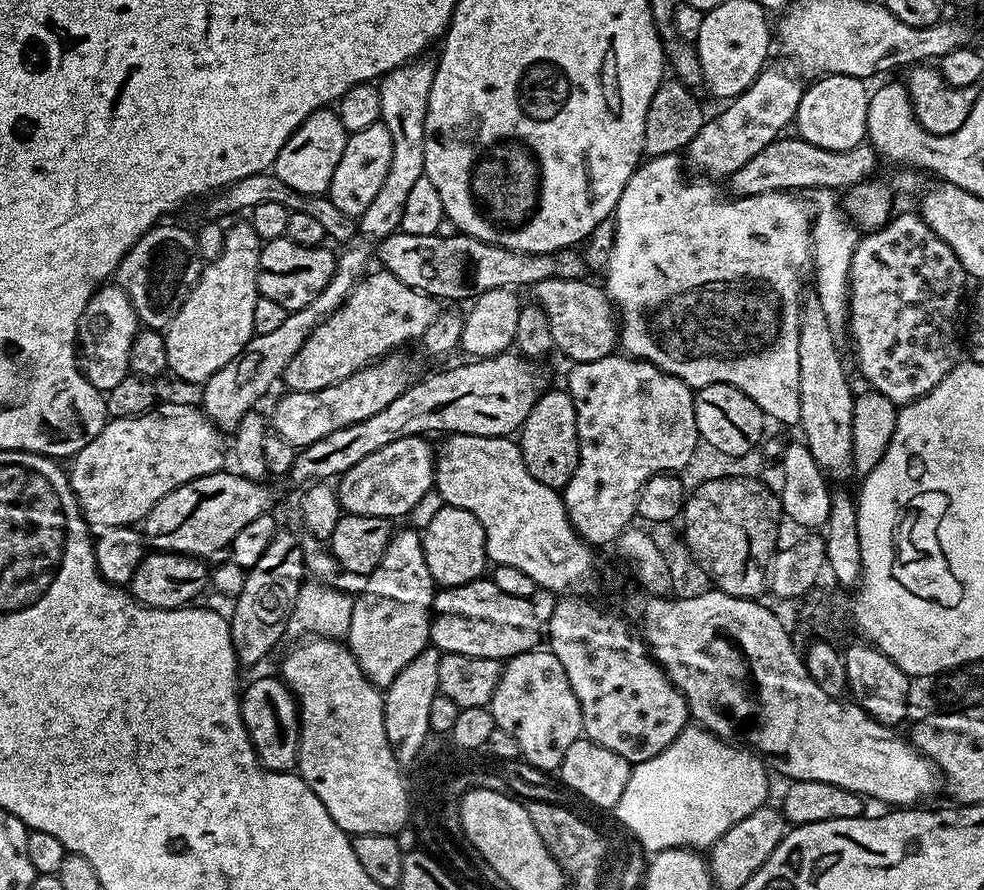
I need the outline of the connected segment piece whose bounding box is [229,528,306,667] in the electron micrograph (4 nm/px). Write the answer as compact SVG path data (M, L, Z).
M284 528L279 529L270 545L258 562L245 573L246 578L242 592L234 599L233 610L230 611L229 624L231 626L231 642L234 643L237 661L244 667L252 666L264 659L274 647L282 634L287 633L288 618L296 604L300 588L306 580L304 555L302 554L300 539Z

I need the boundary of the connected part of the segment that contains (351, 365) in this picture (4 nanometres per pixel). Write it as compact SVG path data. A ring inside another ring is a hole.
M383 270L369 271L354 286L354 290L344 299L342 306L334 310L326 319L317 326L302 342L302 350L290 358L290 366L286 366L282 377L283 387L289 392L317 392L323 388L334 386L346 378L350 378L367 364L375 364L385 356L395 353L403 344L419 341L423 336L426 326L434 322L436 315L442 311L441 305L435 296L425 296L422 292L415 292L410 286L398 282L394 274Z

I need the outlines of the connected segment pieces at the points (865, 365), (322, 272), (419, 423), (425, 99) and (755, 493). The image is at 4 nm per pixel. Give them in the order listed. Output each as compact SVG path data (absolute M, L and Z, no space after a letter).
M915 211L904 212L901 216L893 215L881 228L859 237L848 276L846 324L847 327L852 327L852 340L856 343L856 364L860 367L860 372L871 391L885 395L897 406L903 406L934 390L934 386L938 386L938 382L942 382L942 378L946 378L946 374L950 374L950 370L956 367L961 359L960 344L956 339L960 336L960 307L964 304L964 280L966 281L966 273L962 262L958 262L954 250L950 250L950 246L946 246L946 242L942 242L942 238L938 238L938 234L934 234L934 230L930 230L930 226L926 226L926 222Z
M287 238L269 240L260 250L256 291L260 296L278 302L278 306L282 306L289 313L296 312L314 302L318 294L322 294L336 269L336 257L337 253L331 252L328 246L307 248Z
M509 350L499 356L476 358L468 363L472 364L460 364L457 368L436 372L425 380L417 379L405 392L398 394L386 410L378 410L378 414L362 422L334 430L334 434L326 434L326 438L299 449L290 480L304 486L309 482L339 478L362 458L407 436L427 437L428 432L444 432L511 437L519 433L534 402L546 388L543 378L532 369L535 368L533 361Z
M421 54L414 60L387 72L379 81L382 98L382 123L390 130L392 153L390 170L378 189L378 194L370 201L370 206L358 217L358 232L371 242L385 240L389 234L399 229L402 222L402 210L406 207L406 198L410 189L424 175L426 166L426 110L430 102L430 86L434 86L437 57Z
M730 477L728 479L710 480L698 486L684 501L682 513L682 535L688 544L690 554L708 572L711 583L719 591L731 596L756 598L766 588L766 568L756 557L756 548L760 548L768 540L768 532L776 528L772 519L780 512L781 501L759 479L746 477Z

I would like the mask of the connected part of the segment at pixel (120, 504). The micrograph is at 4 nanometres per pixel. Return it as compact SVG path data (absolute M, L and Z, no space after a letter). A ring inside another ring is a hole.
M164 402L157 403L156 407L151 412L143 412L140 416L131 416L130 418L112 418L105 423L103 430L98 433L94 439L85 446L85 448L77 452L74 459L71 461L70 479L72 482L72 489L80 503L80 509L84 515L85 522L88 527L93 530L101 528L109 528L110 526L126 526L131 524L133 526L139 525L145 516L150 514L150 510L162 498L166 498L166 494L170 494L178 486L182 486L186 482L190 482L194 478L202 478L206 474L214 474L221 471L225 467L224 456L226 460L226 436L219 428L213 424L212 419L204 413L203 407L192 404L164 404Z

